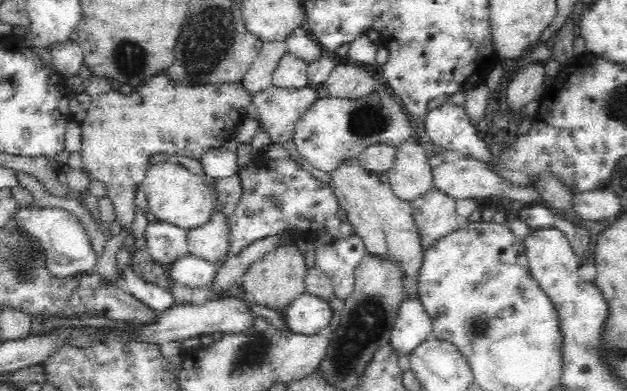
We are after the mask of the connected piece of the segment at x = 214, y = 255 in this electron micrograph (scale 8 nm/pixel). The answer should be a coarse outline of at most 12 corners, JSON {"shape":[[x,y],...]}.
{"shape":[[223,211],[188,229],[188,254],[228,257],[229,228]]}

